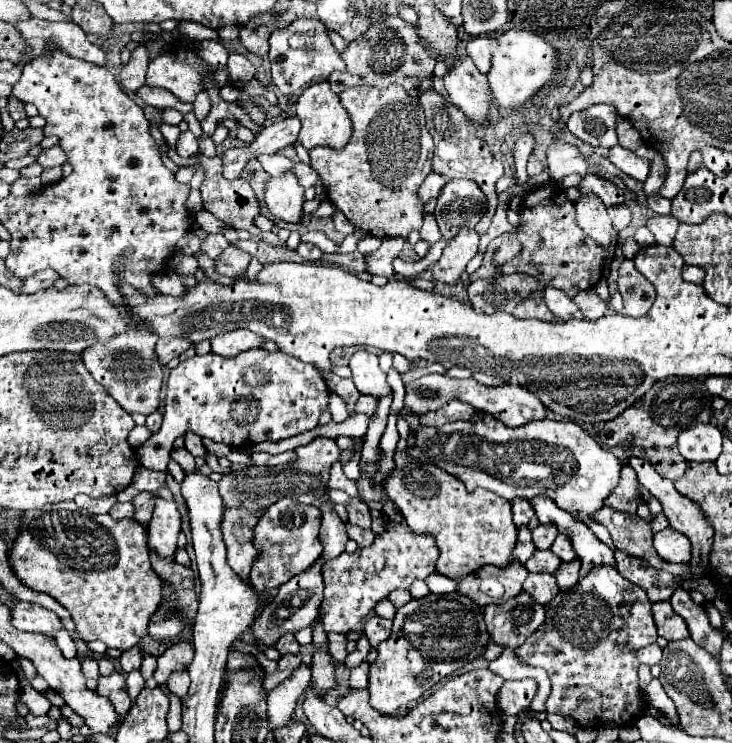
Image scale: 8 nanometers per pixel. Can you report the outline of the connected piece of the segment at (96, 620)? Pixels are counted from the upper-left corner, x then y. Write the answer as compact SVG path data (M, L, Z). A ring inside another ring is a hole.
M59 503L23 513L23 525L9 551L9 563L23 585L51 595L69 609L83 641L103 641L107 647L127 651L147 635L147 621L161 603L161 579L149 563L145 535L143 527L133 519L117 521L109 515L91 515L75 503Z

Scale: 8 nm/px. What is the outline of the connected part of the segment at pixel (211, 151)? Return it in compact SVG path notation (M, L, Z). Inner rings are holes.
M202 134L199 138L199 150L200 152L207 157L215 157L216 146L213 143L212 139L207 134Z

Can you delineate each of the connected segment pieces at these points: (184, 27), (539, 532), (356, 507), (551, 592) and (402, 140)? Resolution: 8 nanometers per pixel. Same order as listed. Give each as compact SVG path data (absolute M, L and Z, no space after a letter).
M181 21L181 23L177 25L177 33L179 33L179 35L185 35L185 37L189 37L189 39L193 39L193 41L203 41L203 39L221 41L221 37L219 37L217 31L201 25L201 23L193 23L193 21Z
M549 523L549 525L537 525L535 529L533 529L533 543L535 543L535 547L537 549L549 549L551 545L553 545L553 541L555 541L555 537L557 537L557 525L553 525L553 523Z
M353 497L345 507L349 513L349 523L359 525L363 529L371 529L371 513L369 513L369 505L365 501L361 501L359 497Z
M531 573L525 579L523 589L529 595L533 595L533 599L537 599L537 603L541 603L541 605L547 605L559 593L557 579L555 579L555 575L549 575L549 573L537 573L537 575Z
M389 85L385 89L379 89L379 87L351 87L349 91L343 91L341 93L341 103L345 105L351 121L353 121L353 139L349 141L349 145L345 147L345 151L329 151L329 149L317 149L317 151L309 151L311 155L311 167L321 175L323 179L323 185L325 185L325 191L327 191L327 197L329 201L359 229L367 231L369 235L375 235L375 237L407 237L411 229L419 229L421 223L423 223L423 207L421 207L421 201L417 199L417 189L421 187L421 183L425 181L425 177L431 173L431 159L433 159L433 137L429 135L427 127L425 127L425 115L421 111L421 105L419 105L419 99L413 99L403 87L397 87L397 85Z

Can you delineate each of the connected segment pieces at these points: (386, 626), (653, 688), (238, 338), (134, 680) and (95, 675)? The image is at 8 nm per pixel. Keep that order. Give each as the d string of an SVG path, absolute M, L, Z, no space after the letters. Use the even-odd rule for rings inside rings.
M371 617L365 627L363 627L363 635L369 639L371 647L377 647L381 641L389 639L391 635L391 621L381 619L381 617Z
M653 679L643 693L645 693L645 699L647 699L647 703L649 703L651 707L655 707L655 709L659 709L659 711L665 711L665 715L667 715L673 723L677 723L677 727L679 727L679 717L677 717L675 703L673 703L673 701L669 699L669 695L663 691L659 679Z
M237 329L237 331L223 333L223 335L217 335L217 337L211 339L213 353L223 355L223 357L235 357L243 351L261 347L263 343L265 343L265 339L261 335L247 331L247 329Z
M133 670L127 675L126 689L129 693L132 704L136 702L137 696L145 688L145 679L140 670Z
M89 657L81 661L81 673L85 675L85 679L99 679L99 669L97 669L97 659Z

